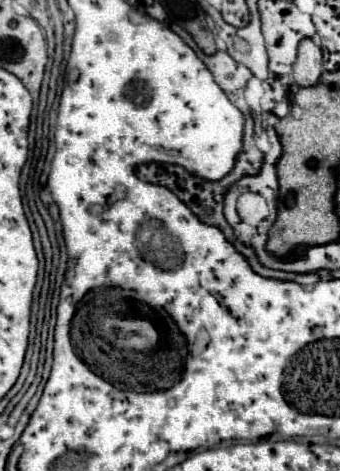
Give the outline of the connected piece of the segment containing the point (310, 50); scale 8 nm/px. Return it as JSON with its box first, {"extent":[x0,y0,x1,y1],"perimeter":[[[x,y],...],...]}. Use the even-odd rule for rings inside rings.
{"extent":[294,39,322,87],"perimeter":[[[304,39],[298,47],[298,59],[294,63],[294,81],[298,87],[312,87],[318,83],[322,67],[322,49],[312,39]]]}

